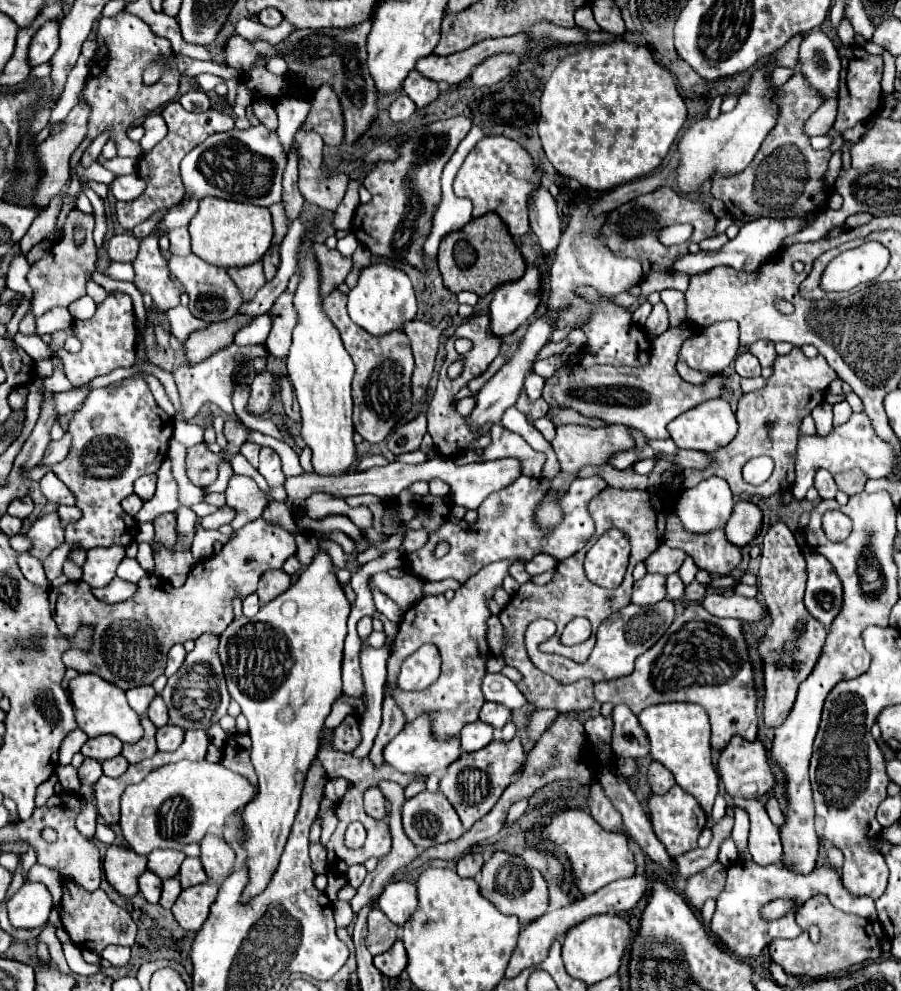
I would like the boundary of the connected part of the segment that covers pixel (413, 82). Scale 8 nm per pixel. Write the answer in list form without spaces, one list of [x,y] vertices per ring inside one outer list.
[[[412,71],[412,73],[406,77],[402,89],[404,89],[404,93],[416,103],[418,109],[428,107],[428,105],[430,105],[432,101],[436,101],[436,97],[438,97],[438,85],[436,85],[434,81],[430,81],[430,79],[424,79],[418,71]]]

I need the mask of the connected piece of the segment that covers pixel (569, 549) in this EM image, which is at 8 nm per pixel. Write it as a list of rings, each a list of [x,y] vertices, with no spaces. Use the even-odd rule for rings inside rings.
[[[522,475],[514,485],[494,495],[488,495],[484,499],[482,507],[478,507],[476,529],[474,525],[470,527],[466,521],[460,521],[460,523],[446,521],[434,535],[430,535],[428,543],[422,549],[406,555],[404,561],[408,569],[424,581],[442,581],[452,577],[460,583],[466,583],[472,575],[476,575],[488,563],[502,561],[502,559],[520,559],[526,563],[538,553],[548,553],[556,557],[558,561],[562,561],[578,553],[594,535],[594,521],[590,513],[586,511],[586,503],[590,501],[590,497],[596,497],[606,487],[608,483],[598,475],[588,479],[574,479],[570,487],[558,499],[558,505],[562,509],[562,521],[554,529],[542,529],[536,523],[534,513],[550,491],[550,479],[544,479],[544,477],[532,479]],[[438,539],[444,539],[450,543],[450,551],[444,557],[434,557]]]

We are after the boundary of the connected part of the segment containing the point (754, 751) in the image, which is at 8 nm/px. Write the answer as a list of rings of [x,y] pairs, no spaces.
[[[734,735],[730,739],[730,743],[726,745],[726,749],[720,753],[718,773],[720,773],[720,779],[724,781],[726,791],[732,797],[738,795],[738,797],[744,797],[744,799],[758,799],[762,795],[768,795],[776,785],[776,777],[770,769],[768,757],[766,757],[766,745],[760,739],[746,741],[740,735]]]

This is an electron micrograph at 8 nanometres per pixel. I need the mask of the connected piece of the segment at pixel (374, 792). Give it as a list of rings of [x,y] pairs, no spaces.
[[[372,787],[364,793],[364,809],[374,819],[386,817],[386,799],[378,787]]]

